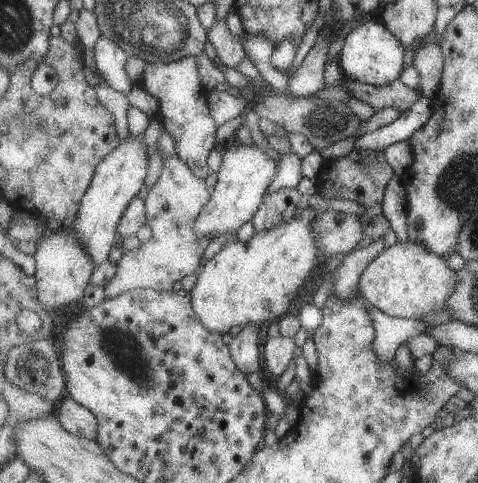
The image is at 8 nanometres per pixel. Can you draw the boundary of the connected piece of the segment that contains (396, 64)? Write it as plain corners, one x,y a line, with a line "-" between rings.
366,17
358,27
345,36
344,47
339,52
339,63
348,79
382,87
393,83
403,74
407,55
404,44
389,27

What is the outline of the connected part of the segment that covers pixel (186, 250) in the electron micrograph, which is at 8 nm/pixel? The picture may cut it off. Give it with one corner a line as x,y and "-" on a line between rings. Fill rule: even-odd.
163,126
155,146
166,156
165,166
161,178
146,196
146,224
152,228
154,235
139,248
123,253
116,263
117,274
106,286
107,299
133,289
170,291
177,280
183,280
189,274
197,274
202,268
201,260
212,238
209,235
200,237
196,232
196,222
211,200
214,188
207,186
205,179
198,177
178,155
177,143
176,138

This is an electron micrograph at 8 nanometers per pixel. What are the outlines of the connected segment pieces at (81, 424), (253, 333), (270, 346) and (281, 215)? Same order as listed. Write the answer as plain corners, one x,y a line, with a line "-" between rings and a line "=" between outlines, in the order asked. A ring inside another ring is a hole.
73,397
63,398
57,411
59,420
69,432
78,437
98,440
98,418
=
247,325
238,335
228,340
233,358
246,375
261,368
259,331
259,326
=
279,334
268,338
264,344
264,360
269,372
275,377
283,376
289,364
300,352
293,337
289,338
=
296,187
284,188
267,195
252,220
256,231
264,231
291,220
304,196

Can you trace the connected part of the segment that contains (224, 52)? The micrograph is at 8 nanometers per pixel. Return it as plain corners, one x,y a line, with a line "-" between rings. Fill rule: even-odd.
226,20
214,21
208,31
208,40
217,50
217,57
227,67
237,68
247,56
247,50
230,30

